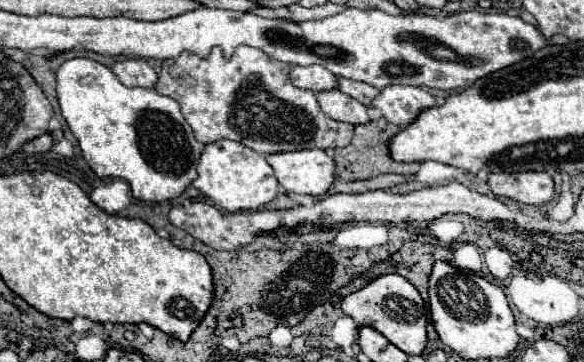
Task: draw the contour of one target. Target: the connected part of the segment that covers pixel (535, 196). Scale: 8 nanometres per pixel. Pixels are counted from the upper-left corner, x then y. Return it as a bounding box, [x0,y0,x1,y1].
[489,172,555,206]

